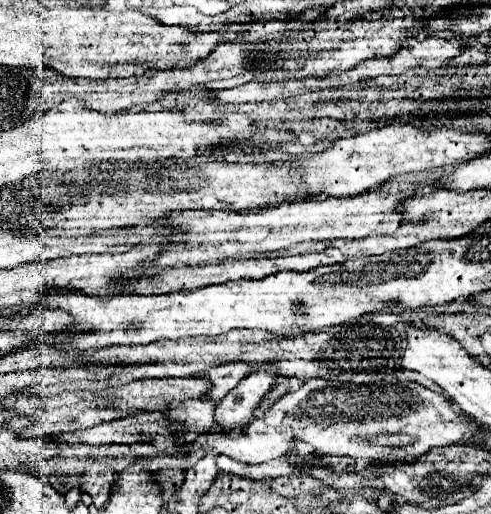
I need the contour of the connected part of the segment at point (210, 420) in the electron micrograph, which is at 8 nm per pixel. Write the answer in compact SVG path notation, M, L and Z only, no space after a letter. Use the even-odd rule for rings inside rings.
M208 399L188 400L185 403L172 403L168 413L164 413L170 421L188 423L188 427L206 427L218 431L220 427L214 423L214 401Z

